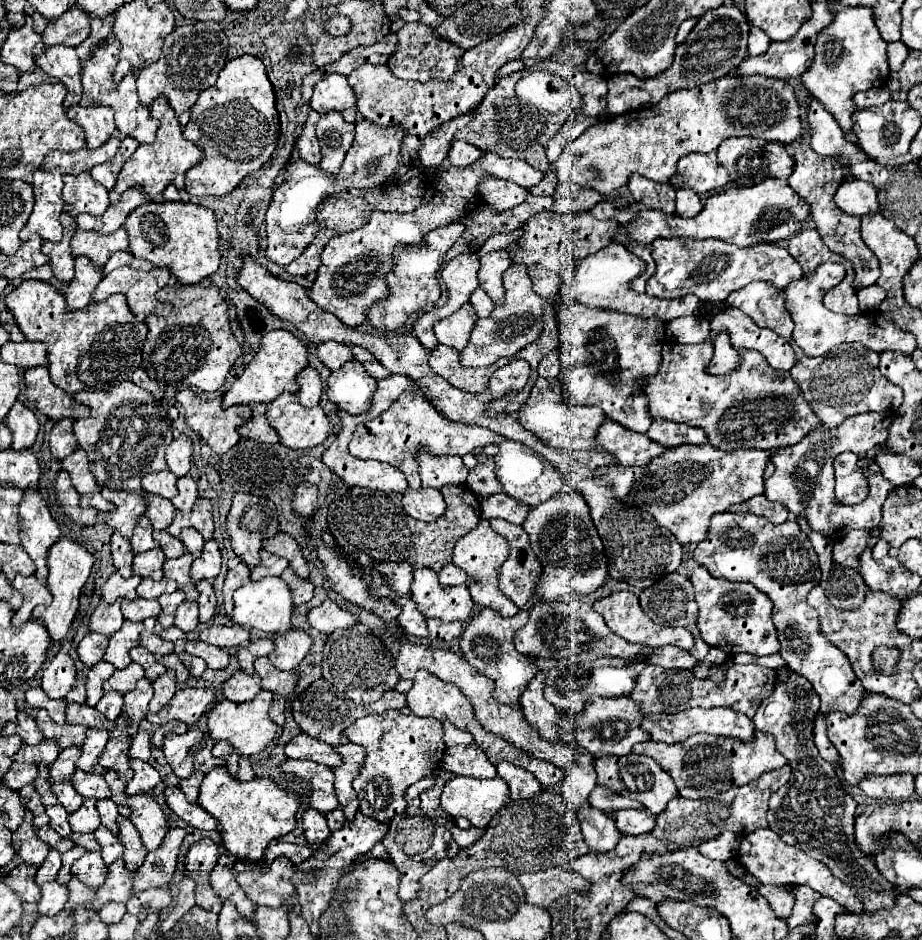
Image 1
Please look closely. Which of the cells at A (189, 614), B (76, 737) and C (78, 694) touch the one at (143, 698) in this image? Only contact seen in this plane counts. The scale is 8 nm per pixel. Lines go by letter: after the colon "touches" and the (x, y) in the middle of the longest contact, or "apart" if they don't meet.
A: apart
B: apart
C: apart

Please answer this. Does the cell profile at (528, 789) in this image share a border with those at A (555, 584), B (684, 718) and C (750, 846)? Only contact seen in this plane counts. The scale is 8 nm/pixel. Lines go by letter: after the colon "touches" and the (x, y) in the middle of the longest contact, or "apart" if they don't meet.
A: apart
B: apart
C: apart

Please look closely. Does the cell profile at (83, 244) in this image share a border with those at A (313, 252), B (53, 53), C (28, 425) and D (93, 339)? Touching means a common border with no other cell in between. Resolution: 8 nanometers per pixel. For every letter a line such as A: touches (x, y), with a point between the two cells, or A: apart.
A: apart
B: apart
C: apart
D: apart

